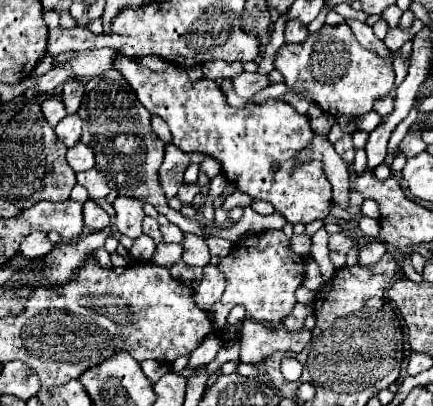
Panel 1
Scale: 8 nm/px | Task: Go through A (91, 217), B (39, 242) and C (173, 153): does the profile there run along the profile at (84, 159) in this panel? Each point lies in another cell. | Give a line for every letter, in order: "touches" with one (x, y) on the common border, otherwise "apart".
A: apart
B: apart
C: apart

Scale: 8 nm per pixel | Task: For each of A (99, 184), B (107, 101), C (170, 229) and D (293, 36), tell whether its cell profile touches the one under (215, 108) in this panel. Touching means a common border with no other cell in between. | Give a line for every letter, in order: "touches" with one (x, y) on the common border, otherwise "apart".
A: apart
B: touches (133, 90)
C: apart
D: apart

